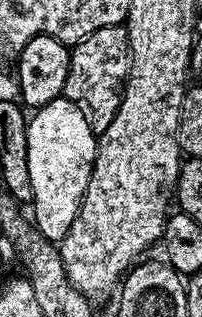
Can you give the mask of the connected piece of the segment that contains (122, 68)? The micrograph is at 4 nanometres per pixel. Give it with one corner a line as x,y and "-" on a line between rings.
126,24
101,27
71,49
69,75
65,75
63,97
73,102
88,120
89,127
98,135
113,123
123,98
123,86
131,69
131,48

